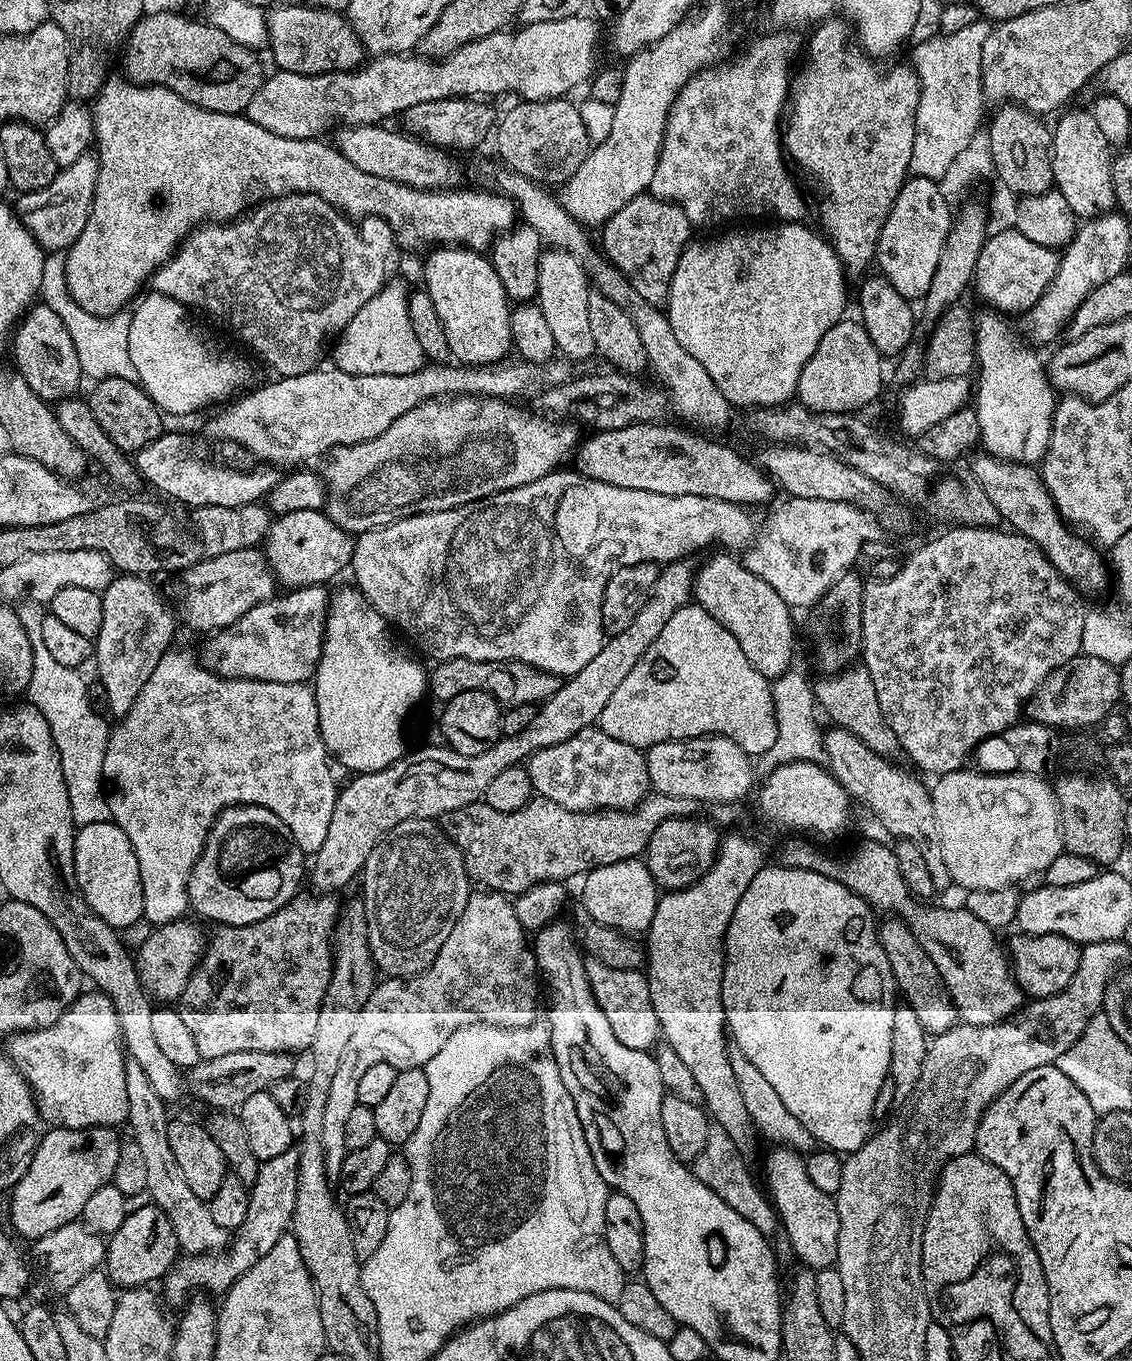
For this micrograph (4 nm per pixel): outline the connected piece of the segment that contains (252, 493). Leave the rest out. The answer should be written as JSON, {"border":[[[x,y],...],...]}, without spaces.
{"border":[[[171,430],[165,431],[157,440],[150,442],[145,448],[135,453],[134,463],[140,471],[141,477],[147,483],[149,480],[161,492],[161,494],[159,493],[161,497],[169,496],[169,498],[164,498],[169,501],[177,500],[177,502],[172,501],[177,505],[188,504],[189,509],[202,506],[246,506],[263,501],[281,477],[281,473],[267,462],[257,463],[255,465],[257,468],[252,468],[249,472],[239,472],[238,469],[227,468],[224,464],[211,464],[206,457],[200,456],[199,450],[182,433],[171,432]]]}

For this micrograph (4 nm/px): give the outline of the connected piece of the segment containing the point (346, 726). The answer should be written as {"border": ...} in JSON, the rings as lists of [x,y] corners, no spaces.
{"border":[[[355,587],[333,591],[328,602],[328,617],[324,627],[324,645],[314,677],[314,691],[318,706],[318,726],[324,749],[337,765],[349,768],[349,773],[377,772],[406,755],[404,723],[412,707],[426,696],[428,677],[412,656],[396,645],[393,629],[386,618],[370,606],[370,602]]]}

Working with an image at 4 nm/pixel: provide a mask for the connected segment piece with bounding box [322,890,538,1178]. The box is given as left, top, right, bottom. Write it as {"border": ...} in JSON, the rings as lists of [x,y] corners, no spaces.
{"border":[[[476,890],[469,895],[466,910],[454,926],[450,938],[442,942],[442,950],[425,972],[407,978],[384,978],[377,983],[370,994],[350,1042],[342,1050],[342,1062],[334,1082],[330,1082],[330,1094],[326,1094],[326,1110],[322,1113],[322,1150],[329,1177],[339,1177],[342,1158],[348,1153],[346,1146],[346,1122],[354,1106],[358,1104],[358,1081],[366,1071],[366,1066],[386,1062],[397,1070],[423,1068],[446,1046],[450,1034],[471,1024],[493,1024],[499,1028],[525,1028],[537,1023],[536,984],[538,988],[538,969],[536,955],[530,947],[529,937],[518,922],[515,903],[507,895],[491,890]]]}

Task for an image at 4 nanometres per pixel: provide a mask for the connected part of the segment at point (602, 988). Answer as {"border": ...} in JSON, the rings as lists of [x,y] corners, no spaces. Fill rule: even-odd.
{"border":[[[593,959],[585,963],[584,969],[590,982],[590,990],[598,1006],[602,1006],[602,1014],[606,1014],[606,1019],[610,1022],[610,1030],[614,1030],[618,1042],[622,1042],[622,1046],[630,1046],[630,1050],[647,1052],[655,1049],[661,1039],[660,1023],[658,1014],[654,1014],[654,1006],[650,1002],[647,975],[634,968],[618,970]]]}

